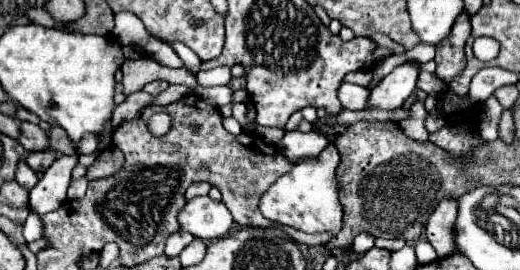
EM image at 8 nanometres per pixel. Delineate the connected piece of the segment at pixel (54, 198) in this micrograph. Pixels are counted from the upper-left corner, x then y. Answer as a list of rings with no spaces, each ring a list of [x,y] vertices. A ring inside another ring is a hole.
[[[78,155],[60,157],[52,164],[50,171],[42,175],[38,185],[30,191],[32,201],[30,207],[38,215],[46,215],[58,209],[66,201],[66,189],[71,182],[71,172],[74,163],[78,163]]]

